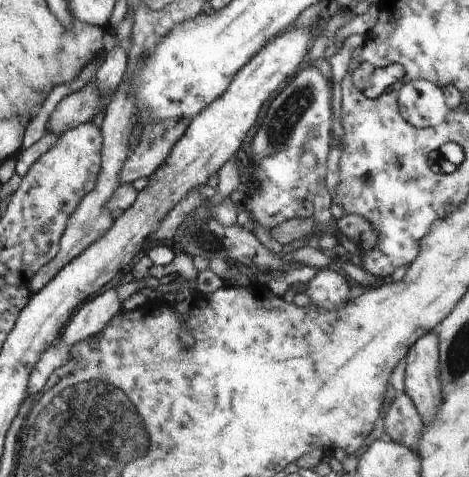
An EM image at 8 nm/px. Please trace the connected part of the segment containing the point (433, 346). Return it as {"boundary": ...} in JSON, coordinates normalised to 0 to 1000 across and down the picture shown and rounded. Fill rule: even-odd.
{"boundary":[[[934,692],[904,700],[870,734],[864,759],[861,824],[878,839],[908,889],[940,855]]]}

